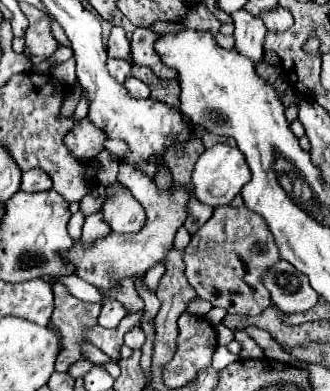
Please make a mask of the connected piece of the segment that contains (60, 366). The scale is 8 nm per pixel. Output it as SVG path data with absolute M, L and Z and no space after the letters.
M53 284L53 296L55 296L55 310L51 316L51 322L61 330L63 342L61 352L57 356L55 370L67 372L67 368L81 360L81 342L85 340L83 328L97 324L97 316L101 312L101 304L87 304L77 298L73 298L67 288L61 284Z

